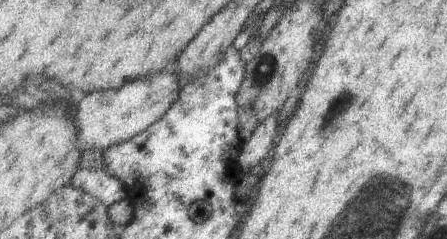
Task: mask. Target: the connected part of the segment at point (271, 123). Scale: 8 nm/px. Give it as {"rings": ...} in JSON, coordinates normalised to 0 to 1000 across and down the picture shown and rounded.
{"rings":[[[629,469],[602,485],[588,519],[575,531],[566,569],[544,607],[541,640],[532,661],[532,690],[544,720],[562,720],[566,695],[579,686],[593,653],[602,653],[615,577],[620,577],[620,536],[624,536],[624,494]]]}

